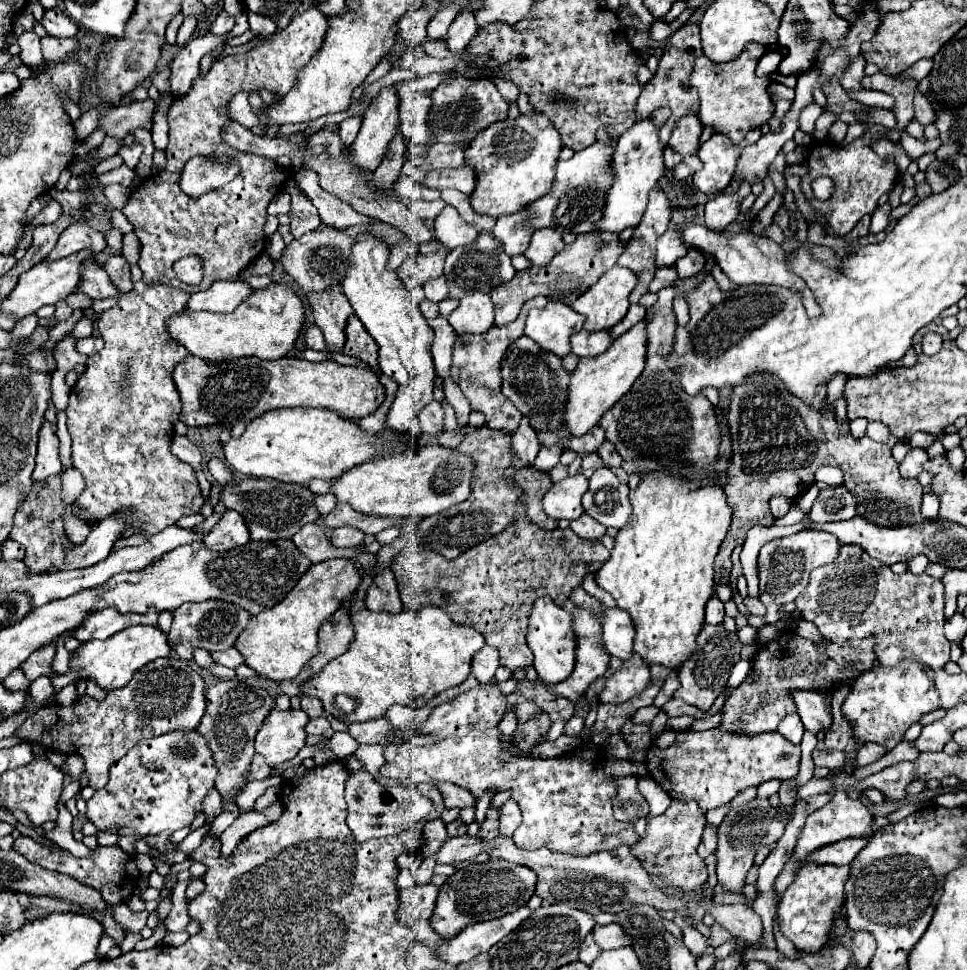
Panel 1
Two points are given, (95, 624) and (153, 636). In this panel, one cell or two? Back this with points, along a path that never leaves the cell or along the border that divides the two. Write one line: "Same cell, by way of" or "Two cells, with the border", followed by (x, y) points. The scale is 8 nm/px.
Two cells, with the border (81, 643), (91, 640), (104, 640), (114, 635), (114, 633), (118, 633), (118, 631), (123, 631), (128, 627), (139, 624), (157, 625)

